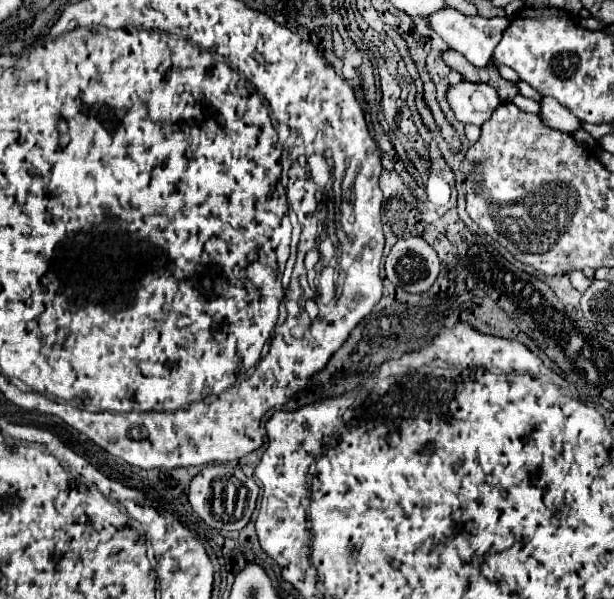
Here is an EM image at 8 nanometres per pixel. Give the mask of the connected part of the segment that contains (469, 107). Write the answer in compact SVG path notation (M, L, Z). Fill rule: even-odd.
M459 82L447 90L447 102L455 118L463 124L481 126L501 104L495 90L485 82Z

